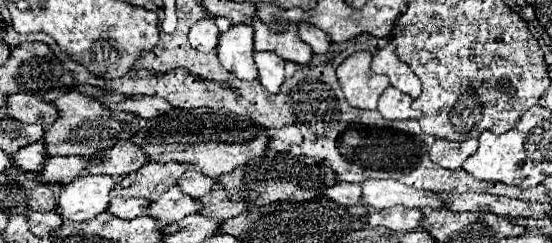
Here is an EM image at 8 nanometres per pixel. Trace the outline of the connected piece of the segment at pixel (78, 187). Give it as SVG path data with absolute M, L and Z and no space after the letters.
M78 175L78 179L62 185L62 191L56 199L56 213L62 219L76 223L88 221L98 213L106 211L110 203L110 191L122 177L110 175Z

